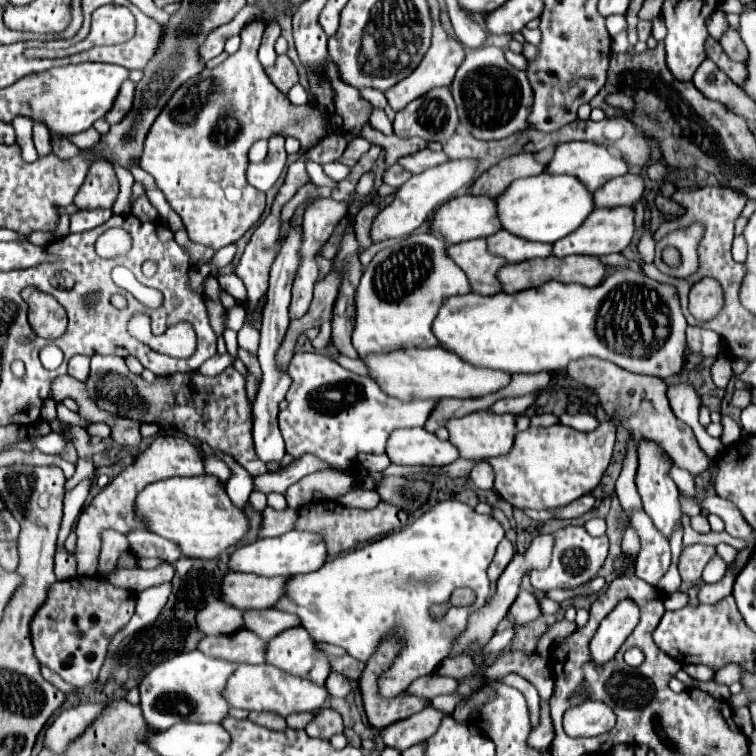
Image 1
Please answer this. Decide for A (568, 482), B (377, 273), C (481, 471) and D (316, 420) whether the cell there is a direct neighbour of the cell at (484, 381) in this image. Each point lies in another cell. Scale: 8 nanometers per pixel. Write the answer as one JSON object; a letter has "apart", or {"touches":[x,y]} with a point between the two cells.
{"A":"apart","B":{"touches":[399,348]},"C":"apart","D":{"touches":[396,397]}}

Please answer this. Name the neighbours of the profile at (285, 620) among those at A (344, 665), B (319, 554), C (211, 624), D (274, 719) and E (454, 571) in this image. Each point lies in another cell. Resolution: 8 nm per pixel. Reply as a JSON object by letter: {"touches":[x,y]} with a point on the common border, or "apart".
{"A":"apart","B":"apart","C":{"touches":[242,619]},"D":"apart","E":{"touches":[289,612]}}

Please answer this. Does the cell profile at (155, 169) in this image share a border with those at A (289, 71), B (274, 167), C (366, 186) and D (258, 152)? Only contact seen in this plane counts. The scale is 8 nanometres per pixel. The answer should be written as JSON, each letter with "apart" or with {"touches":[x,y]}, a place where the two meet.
{"A":{"touches":[274,83]},"B":{"touches":[249,183]},"C":"apart","D":{"touches":[250,148]}}

